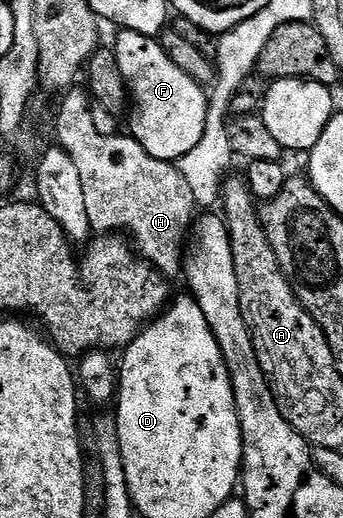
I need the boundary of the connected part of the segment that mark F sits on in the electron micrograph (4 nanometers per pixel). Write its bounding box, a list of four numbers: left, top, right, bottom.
[113,29,208,163]

